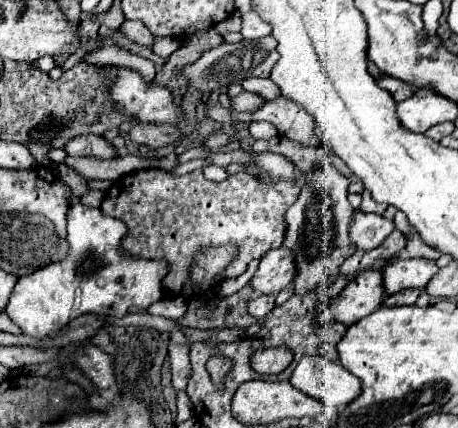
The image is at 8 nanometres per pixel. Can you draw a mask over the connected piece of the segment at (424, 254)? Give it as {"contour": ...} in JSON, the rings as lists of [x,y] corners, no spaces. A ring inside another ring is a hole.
{"contour":[[[399,212],[397,218],[395,218],[393,222],[395,222],[395,226],[397,226],[403,234],[409,234],[405,250],[399,252],[399,254],[395,254],[393,260],[397,260],[397,258],[401,258],[401,260],[405,260],[405,258],[427,258],[427,260],[437,260],[437,258],[441,256],[437,250],[431,250],[429,246],[423,246],[423,240],[415,234],[415,230],[409,228],[409,222],[405,220],[405,214]],[[401,218],[403,218],[403,220],[401,220]],[[405,226],[407,226],[407,228],[405,228]]]}

